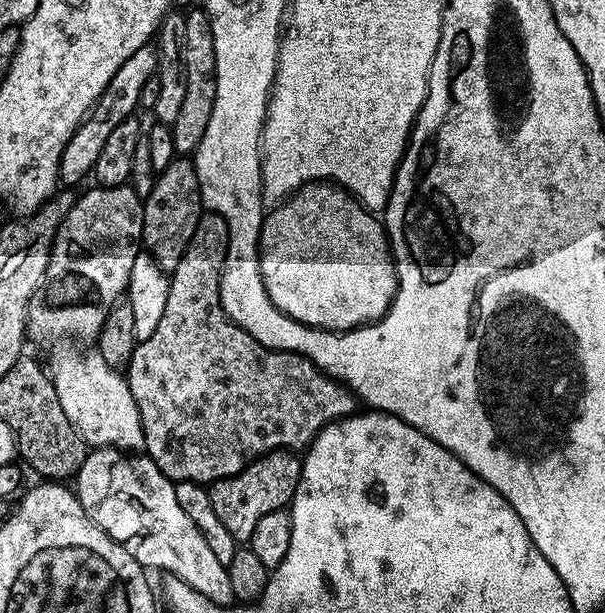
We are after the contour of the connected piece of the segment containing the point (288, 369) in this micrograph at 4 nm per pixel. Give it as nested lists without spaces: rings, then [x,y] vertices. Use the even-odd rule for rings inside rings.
[[[206,210],[199,217],[199,225],[195,225],[195,233],[191,233],[191,241],[183,253],[179,265],[171,272],[167,309],[163,309],[163,318],[159,320],[159,326],[156,327],[155,333],[151,333],[148,341],[138,343],[137,348],[133,350],[133,356],[127,368],[131,397],[135,397],[135,405],[139,409],[139,417],[145,434],[144,454],[155,461],[155,465],[168,479],[179,483],[191,481],[208,485],[216,479],[231,477],[243,470],[248,463],[255,461],[261,455],[266,455],[269,451],[284,449],[294,453],[304,452],[328,423],[334,423],[336,419],[344,419],[346,415],[354,414],[359,407],[357,396],[344,383],[337,382],[330,375],[324,375],[307,357],[290,351],[267,349],[267,345],[259,345],[259,341],[255,341],[255,337],[251,337],[251,333],[243,333],[243,329],[239,329],[239,325],[230,321],[219,297],[219,285],[221,284],[223,265],[227,261],[228,244],[227,221],[222,215],[216,215],[213,211]]]

